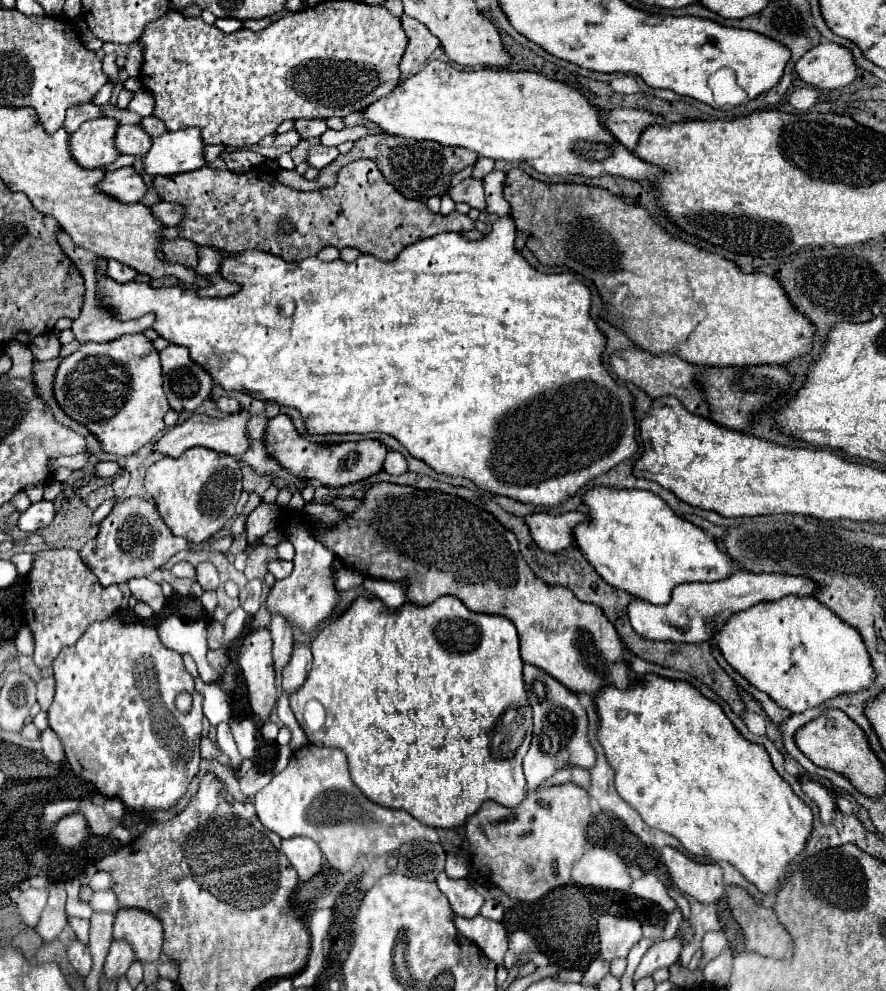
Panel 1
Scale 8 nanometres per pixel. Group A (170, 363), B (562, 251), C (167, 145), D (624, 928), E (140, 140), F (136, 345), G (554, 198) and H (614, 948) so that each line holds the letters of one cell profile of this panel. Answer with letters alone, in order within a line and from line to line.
A
B G
C
D H
E
F

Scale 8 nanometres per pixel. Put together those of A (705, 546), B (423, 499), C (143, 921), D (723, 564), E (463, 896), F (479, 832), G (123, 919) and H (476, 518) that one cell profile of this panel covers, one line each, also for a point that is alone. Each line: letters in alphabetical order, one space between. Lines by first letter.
A D
B H
C G
E
F

